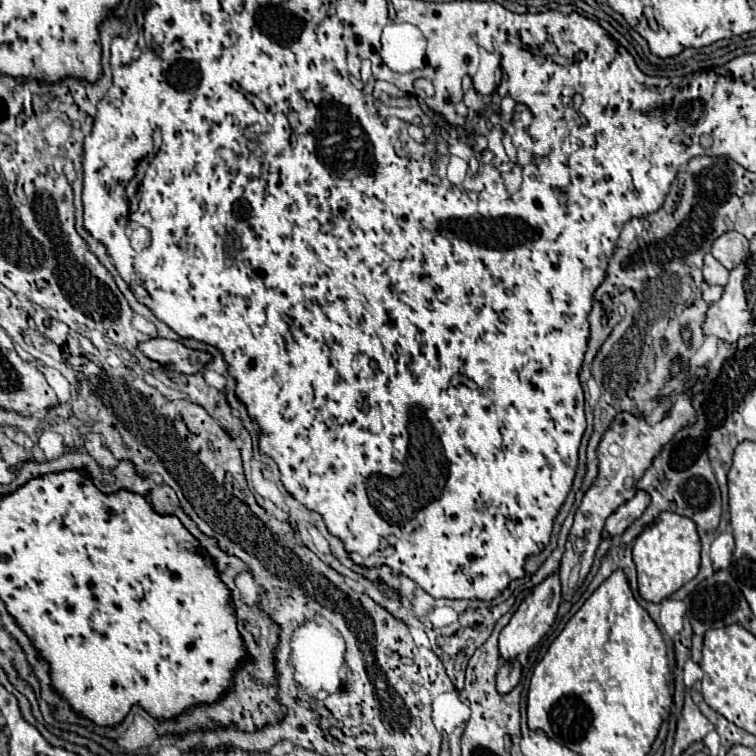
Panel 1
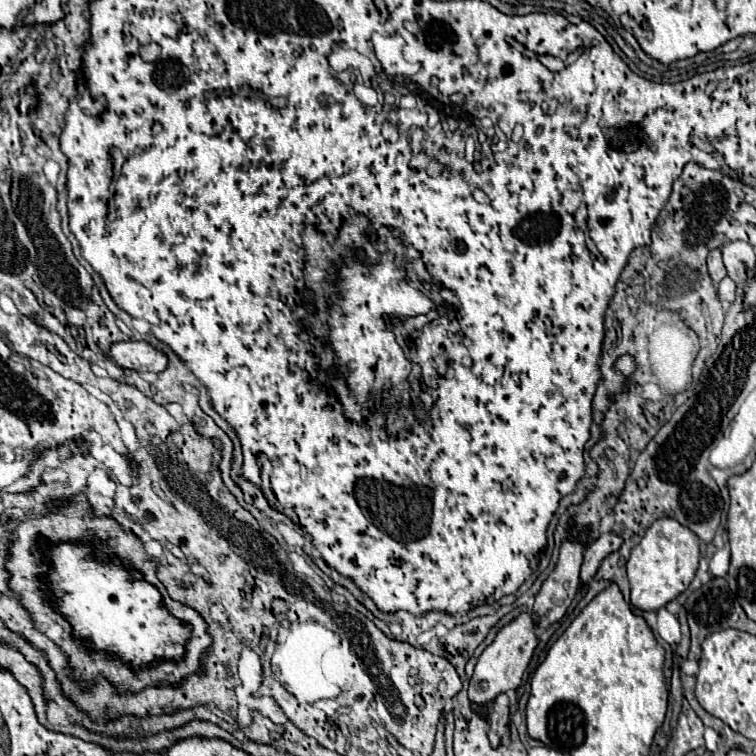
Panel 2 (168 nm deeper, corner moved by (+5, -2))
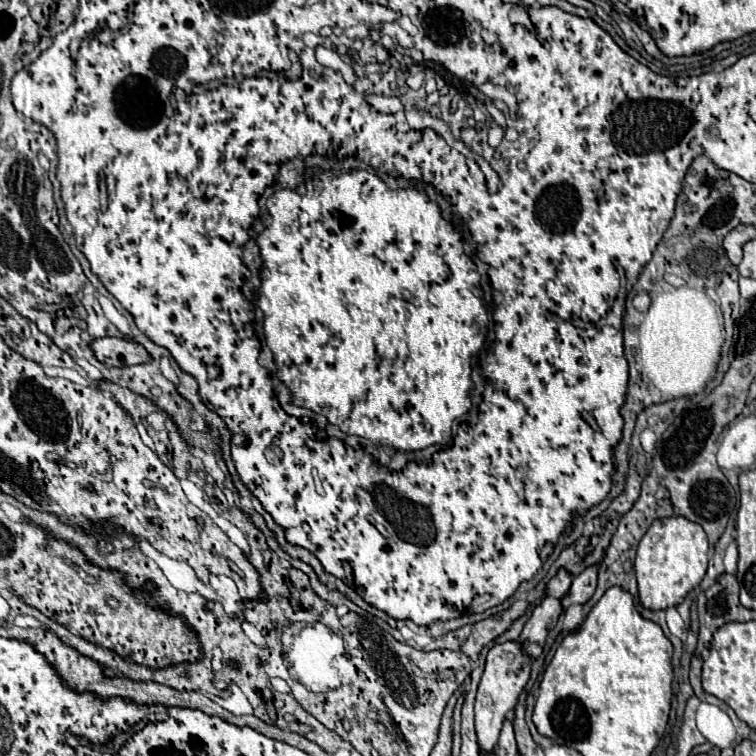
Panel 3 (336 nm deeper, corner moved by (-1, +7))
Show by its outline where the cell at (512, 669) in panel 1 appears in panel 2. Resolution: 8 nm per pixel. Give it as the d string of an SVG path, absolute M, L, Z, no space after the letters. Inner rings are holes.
M507 694L497 696L489 708L489 740L493 746L501 742L505 736L505 728L509 724L509 698Z

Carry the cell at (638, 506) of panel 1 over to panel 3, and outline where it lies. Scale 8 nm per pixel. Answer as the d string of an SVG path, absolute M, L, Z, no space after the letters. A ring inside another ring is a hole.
M591 565L579 577L573 577L569 593L561 599L563 609L567 609L571 605L587 603L595 591L595 585L597 585L597 565Z

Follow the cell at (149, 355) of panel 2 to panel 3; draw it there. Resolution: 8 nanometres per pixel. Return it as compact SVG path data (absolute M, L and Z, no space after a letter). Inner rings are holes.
M123 337L95 339L91 343L91 351L97 361L111 367L127 367L151 359L149 353L139 343L133 343L131 339L123 339Z

